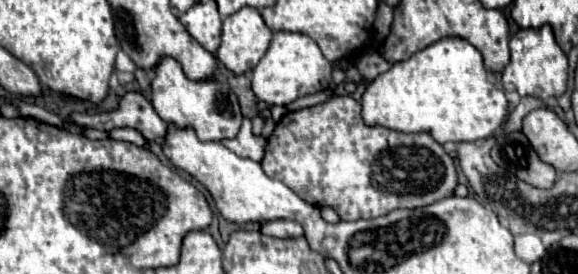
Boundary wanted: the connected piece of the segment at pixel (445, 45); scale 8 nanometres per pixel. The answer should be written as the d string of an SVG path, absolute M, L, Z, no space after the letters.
M460 37L440 39L410 59L394 63L386 73L370 81L362 95L366 125L380 125L400 133L426 131L444 147L448 141L478 141L494 135L506 113L506 95L486 79L480 51Z

